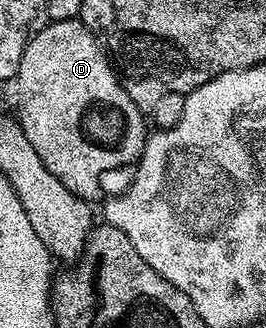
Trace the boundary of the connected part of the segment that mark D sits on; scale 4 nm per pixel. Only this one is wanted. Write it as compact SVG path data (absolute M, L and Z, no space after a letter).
M77 18L47 22L42 30L33 35L24 49L24 57L20 57L17 83L16 118L24 129L24 137L32 141L32 149L36 149L36 157L44 161L48 173L52 173L60 185L70 189L77 199L94 201L102 187L102 178L109 171L137 164L148 138L147 116L143 108L137 107L132 97L128 97L118 72L98 44L96 36Z

